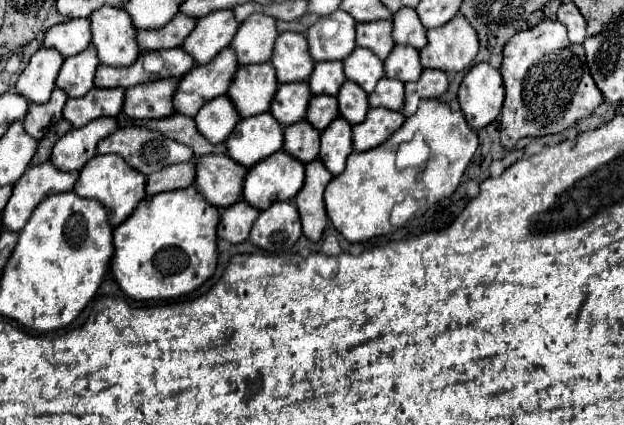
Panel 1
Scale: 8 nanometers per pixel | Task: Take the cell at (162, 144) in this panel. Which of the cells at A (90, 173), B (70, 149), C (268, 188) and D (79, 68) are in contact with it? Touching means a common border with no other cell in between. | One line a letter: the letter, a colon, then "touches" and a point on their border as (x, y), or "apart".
A: touches (125, 161)
B: touches (103, 138)
C: apart
D: apart

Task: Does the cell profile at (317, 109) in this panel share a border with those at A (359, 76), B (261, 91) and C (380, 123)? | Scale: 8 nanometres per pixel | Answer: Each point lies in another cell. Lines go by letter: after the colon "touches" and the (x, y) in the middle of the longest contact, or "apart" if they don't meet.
A: apart
B: apart
C: apart

